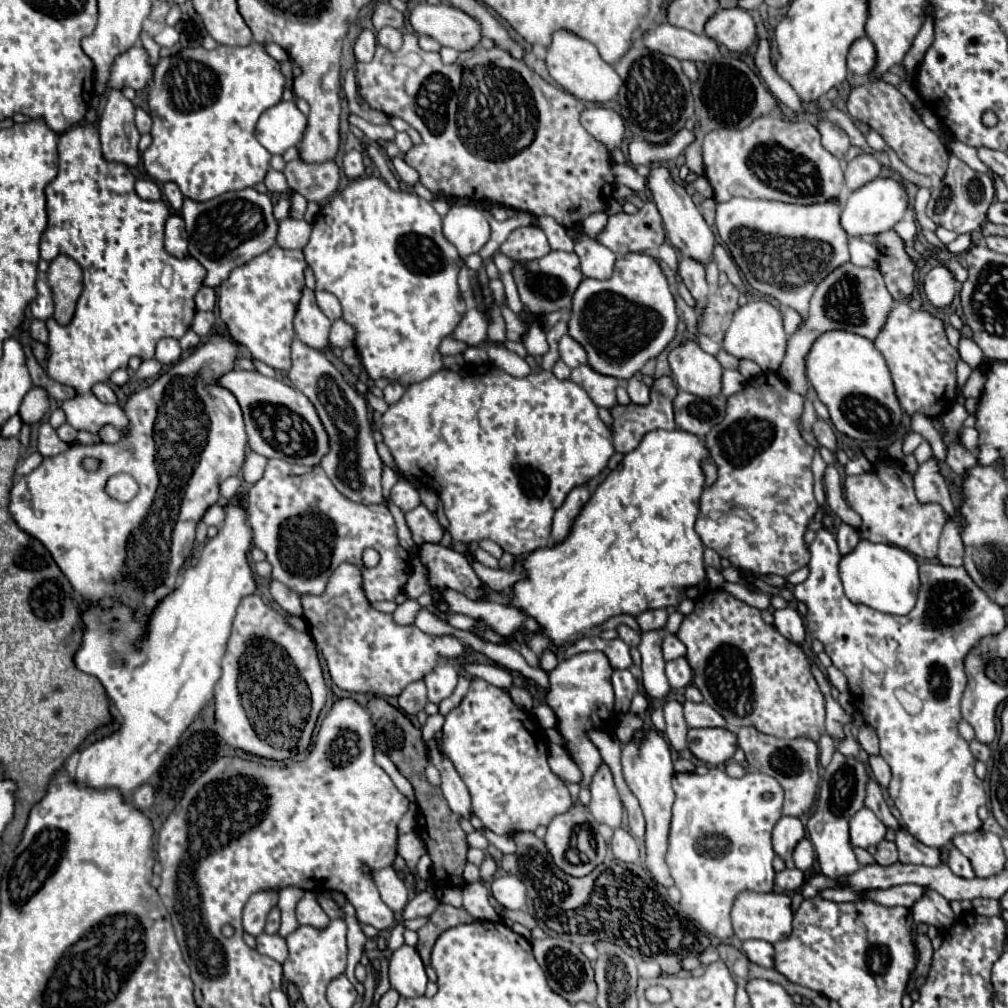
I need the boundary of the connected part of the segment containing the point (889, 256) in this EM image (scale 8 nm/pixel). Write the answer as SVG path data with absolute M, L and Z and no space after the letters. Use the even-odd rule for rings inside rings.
M887 231L887 233L881 233L877 235L877 243L881 245L881 251L879 251L879 271L885 279L885 285L891 293L891 297L895 301L903 301L907 299L913 289L915 289L915 279L913 279L913 273L915 273L915 263L911 261L911 257L905 253L905 245L903 245L903 239L895 233L895 231Z

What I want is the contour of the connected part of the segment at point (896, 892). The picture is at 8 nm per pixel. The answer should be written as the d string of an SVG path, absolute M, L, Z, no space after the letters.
M897 885L885 891L869 891L867 899L879 901L881 905L887 907L905 907L905 909L913 909L913 905L921 899L921 895L927 893L929 887L921 887L921 885Z

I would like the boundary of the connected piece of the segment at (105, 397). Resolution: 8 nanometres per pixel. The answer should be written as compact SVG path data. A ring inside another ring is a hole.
M95 383L91 391L93 391L93 395L95 395L99 401L103 401L103 403L117 403L117 397L115 397L113 389L111 389L107 383Z

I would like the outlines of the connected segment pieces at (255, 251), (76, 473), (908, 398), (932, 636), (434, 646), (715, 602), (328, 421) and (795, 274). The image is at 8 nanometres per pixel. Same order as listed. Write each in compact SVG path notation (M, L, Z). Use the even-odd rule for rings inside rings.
M255 189L223 193L205 203L185 199L181 217L189 235L189 255L205 267L207 275L203 285L213 289L217 289L235 267L245 265L275 245L277 219L271 213L271 199Z
M213 335L187 359L175 363L153 385L127 399L123 413L129 419L129 429L121 435L119 443L73 443L67 451L45 457L29 477L23 475L15 481L10 491L11 516L25 533L45 545L71 587L85 601L97 603L105 595L119 597L125 605L131 605L135 613L139 613L139 621L143 621L143 617L147 617L147 613L151 613L151 609L175 589L179 569L191 555L197 523L203 513L217 503L219 485L227 477L237 475L245 459L247 433L239 403L227 393L227 389L215 385L219 375L233 369L235 357L237 345L231 343L229 337ZM85 457L97 459L99 469L87 471L83 467ZM117 473L127 473L139 483L139 493L127 503L113 501L105 493L107 479Z
M905 301L895 303L875 339L875 347L885 357L899 403L909 415L921 411L929 419L935 419L949 409L953 397L957 399L955 365L959 361L959 351L949 345L945 327L937 317L927 311L915 311Z
M819 529L809 549L809 577L801 585L795 585L795 599L807 605L805 627L809 635L823 643L833 665L849 679L855 709L863 715L865 723L877 731L879 755L891 767L889 797L901 811L903 827L923 845L937 849L959 833L979 831L981 819L977 817L977 809L985 805L985 789L973 771L977 759L969 751L969 743L957 733L961 721L959 701L967 685L963 659L983 637L997 635L1005 629L1007 619L1003 607L995 605L971 577L967 577L963 567L923 563L919 567L921 587L915 609L905 617L887 615L865 605L855 605L845 597L839 571L833 569L833 561L841 561L841 555L829 529Z
M353 563L339 565L327 581L327 587L321 595L301 595L303 619L309 623L309 635L321 649L321 655L327 663L331 681L349 693L371 693L377 697L399 697L401 691L413 683L421 681L427 673L435 669L435 665L443 659L461 659L469 655L473 649L457 639L455 635L429 635L417 629L415 625L397 625L391 613L377 611L365 591L363 591L363 577L361 569Z
M709 591L697 599L693 613L683 617L677 637L687 647L687 661L693 669L693 685L701 691L707 705L711 705L729 727L751 725L765 735L781 739L807 737L819 741L825 733L825 699L819 691L817 681L811 675L811 659L805 651L787 641L777 629L761 619L761 611L737 601L727 591Z
M295 339L291 343L293 367L287 373L293 387L297 387L317 409L317 415L329 435L329 451L321 459L321 467L333 485L351 501L357 503L381 503L381 459L375 449L371 427L367 421L365 399L343 379L343 375L331 365L331 361L317 349Z
M733 197L717 205L715 227L747 283L757 293L793 307L801 315L801 329L807 319L809 299L819 281L849 261L849 237L839 225L839 213L841 201L799 207L779 201Z

